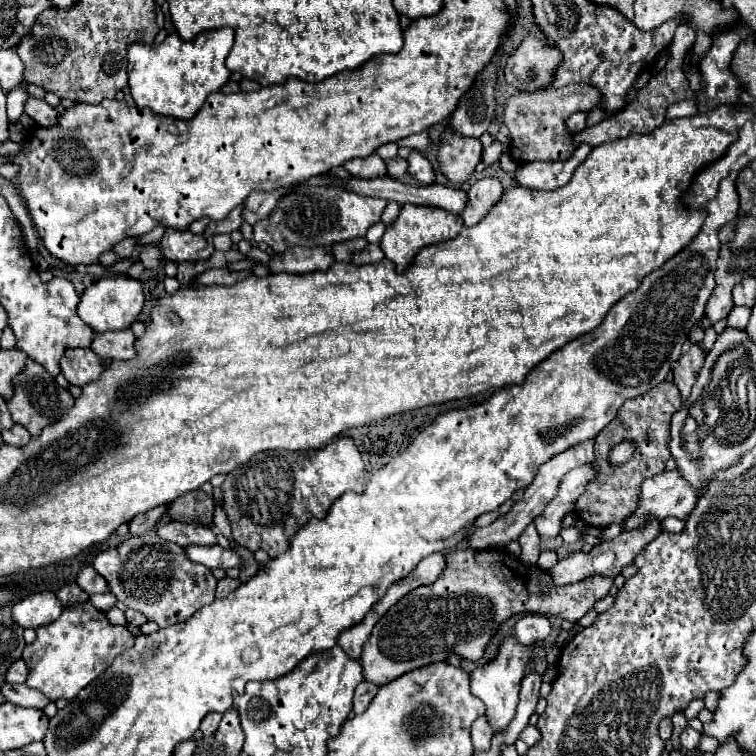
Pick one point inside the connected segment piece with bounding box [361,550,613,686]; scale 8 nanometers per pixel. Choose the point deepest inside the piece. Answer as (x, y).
(458, 615)

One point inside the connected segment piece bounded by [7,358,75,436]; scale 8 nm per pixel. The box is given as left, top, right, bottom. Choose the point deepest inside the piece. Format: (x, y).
(38, 400)

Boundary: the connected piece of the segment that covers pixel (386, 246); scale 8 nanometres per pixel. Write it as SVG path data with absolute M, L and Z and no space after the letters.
M401 206L401 214L397 216L397 220L393 224L387 226L383 238L381 238L381 250L385 252L385 258L389 258L391 262L395 262L395 266L399 268L399 272L403 268L407 268L411 264L411 260L415 258L415 254L429 246L429 244L437 244L443 240L451 240L459 234L459 230L463 228L463 218L459 214L451 214L447 210L439 210L435 206Z

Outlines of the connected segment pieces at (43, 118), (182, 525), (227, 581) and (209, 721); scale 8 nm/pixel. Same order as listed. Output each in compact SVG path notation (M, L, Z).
M29 96L27 102L25 102L25 112L35 120L35 124L47 128L47 126L53 126L57 122L57 110L51 108L45 100L39 100L39 98L33 98Z
M167 522L157 526L157 536L169 542L175 542L179 546L191 546L191 544L201 544L201 546L211 546L217 542L213 530L199 526L199 524L187 524L187 522Z
M223 578L223 580L219 580L219 584L217 584L217 598L225 598L229 592L233 592L237 586L241 584L241 580L233 580L233 578Z
M219 712L207 714L207 716L203 718L203 722L201 722L201 732L203 732L205 736L211 736L211 734L217 730L219 722L221 722L221 714L219 714Z

